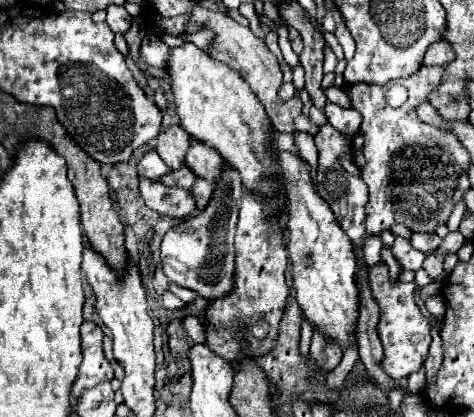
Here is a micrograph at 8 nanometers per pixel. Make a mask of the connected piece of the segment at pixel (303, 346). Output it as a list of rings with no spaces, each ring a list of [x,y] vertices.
[[[304,319],[301,326],[301,338],[300,338],[300,352],[303,356],[308,356],[310,350],[310,344],[312,339],[314,326],[310,322]]]

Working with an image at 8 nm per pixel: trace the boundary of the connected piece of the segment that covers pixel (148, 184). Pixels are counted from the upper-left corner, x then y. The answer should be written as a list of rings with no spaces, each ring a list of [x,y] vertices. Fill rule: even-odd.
[[[140,178],[140,194],[148,208],[156,210],[162,216],[172,216],[176,220],[188,218],[192,212],[196,212],[196,202],[192,194],[184,188],[166,186],[162,182]]]

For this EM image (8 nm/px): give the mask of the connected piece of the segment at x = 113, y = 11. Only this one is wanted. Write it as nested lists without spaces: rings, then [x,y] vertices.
[[[108,6],[106,8],[106,24],[110,26],[112,32],[126,32],[130,28],[130,14],[126,12],[124,6]]]

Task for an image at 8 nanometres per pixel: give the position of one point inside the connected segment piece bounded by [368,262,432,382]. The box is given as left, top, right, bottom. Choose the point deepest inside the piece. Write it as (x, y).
(405, 333)

